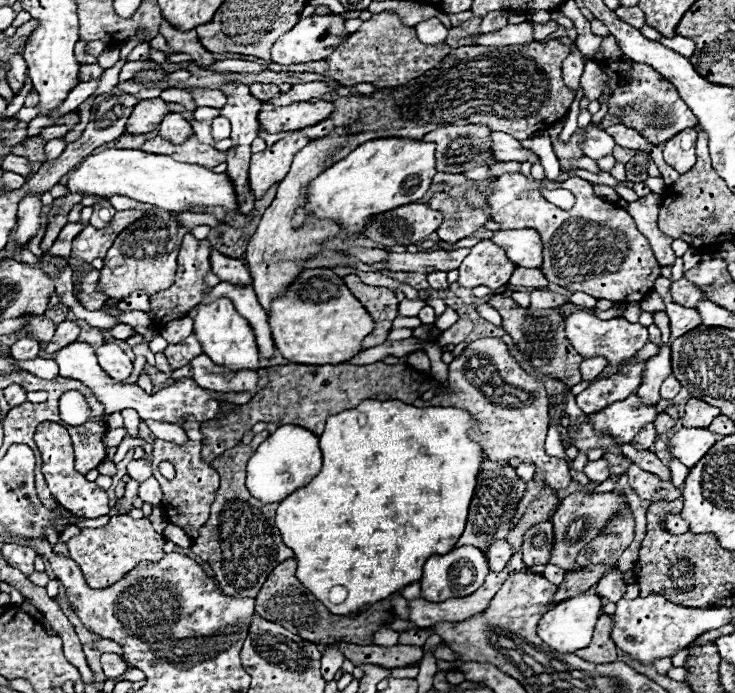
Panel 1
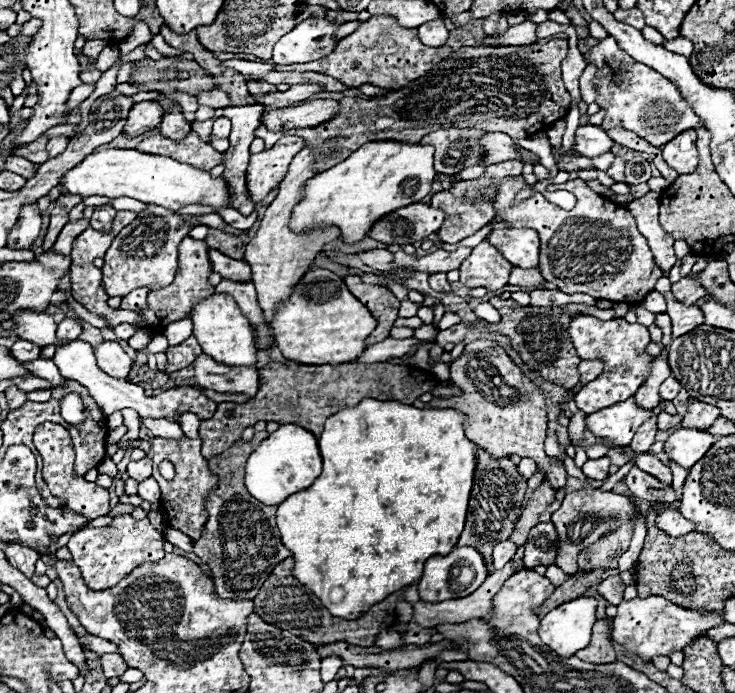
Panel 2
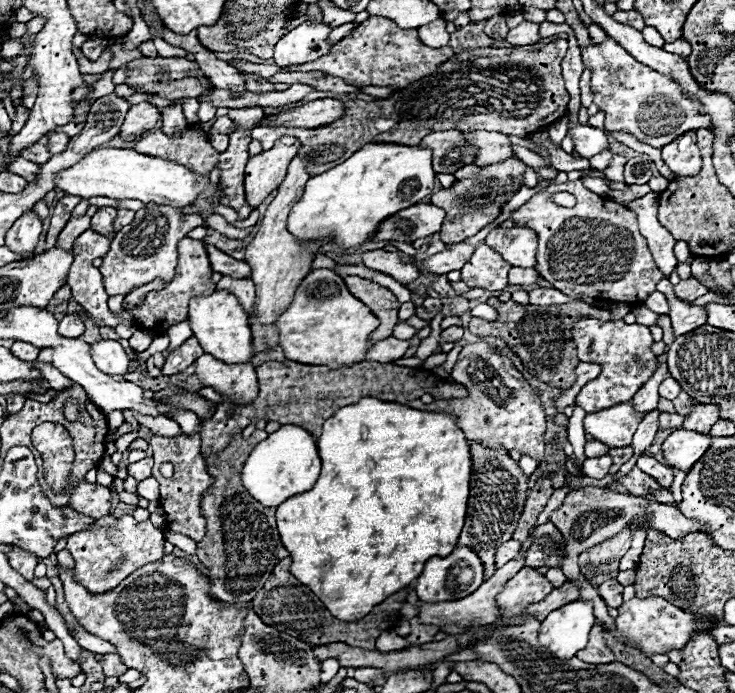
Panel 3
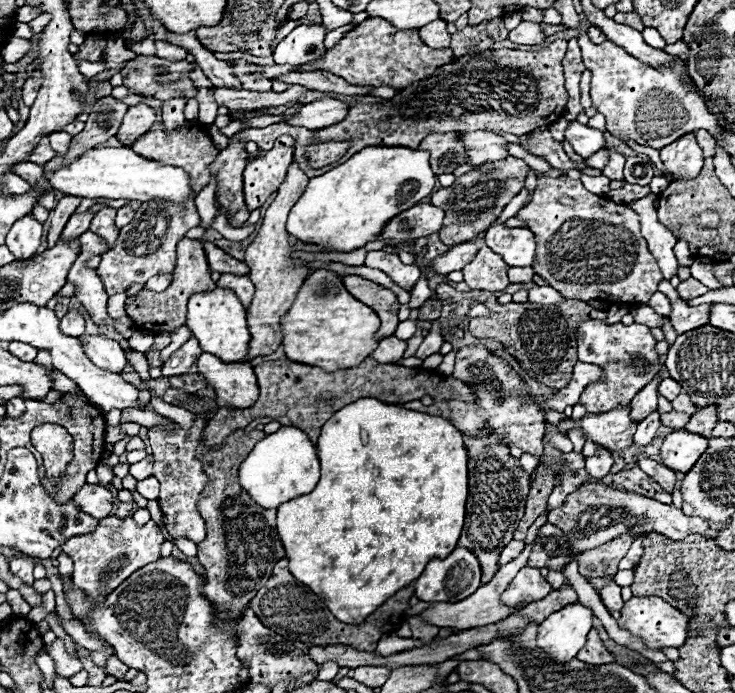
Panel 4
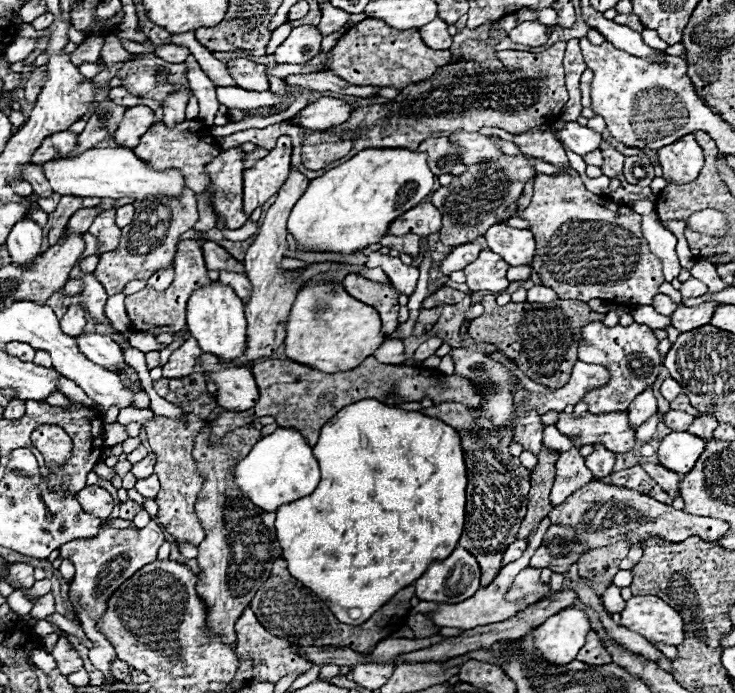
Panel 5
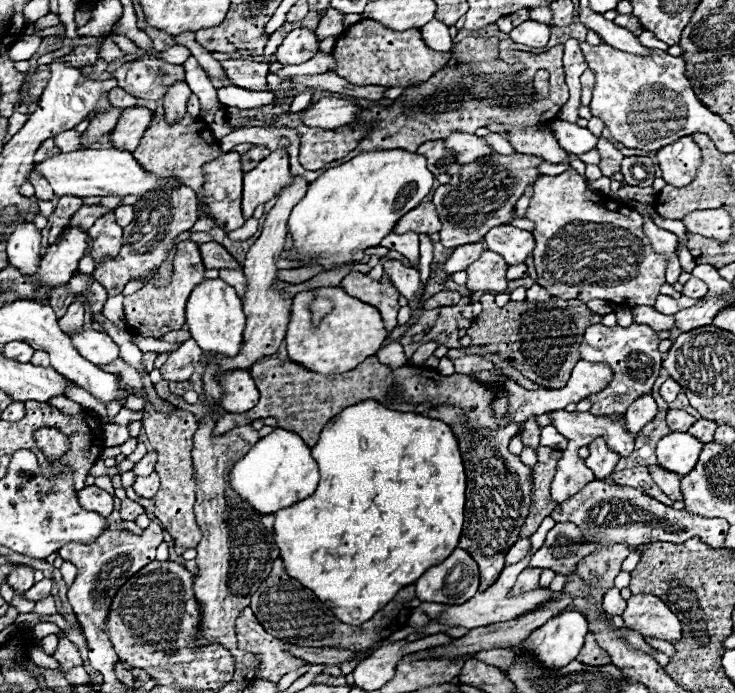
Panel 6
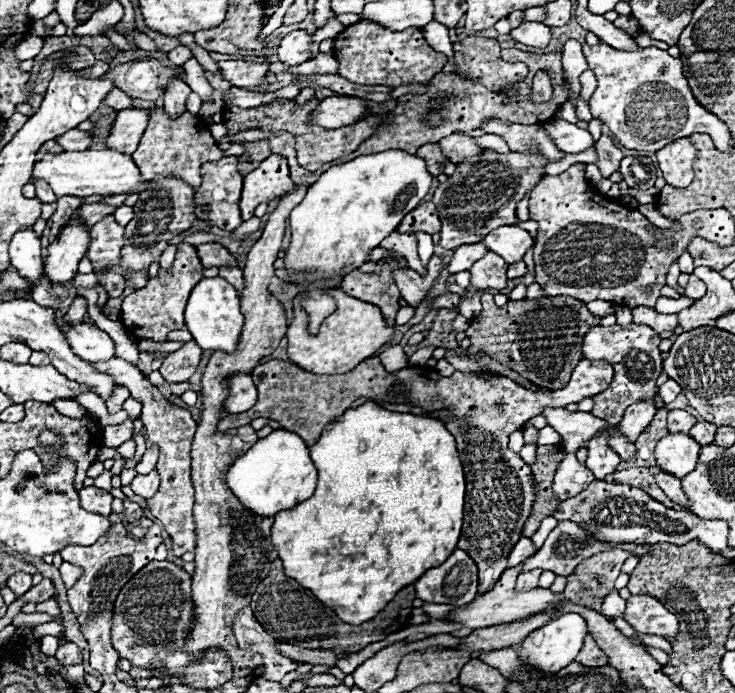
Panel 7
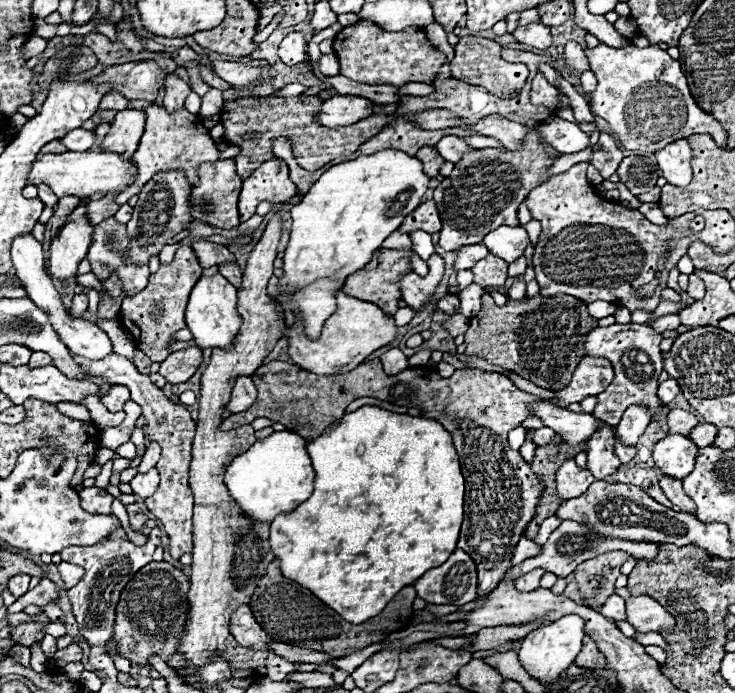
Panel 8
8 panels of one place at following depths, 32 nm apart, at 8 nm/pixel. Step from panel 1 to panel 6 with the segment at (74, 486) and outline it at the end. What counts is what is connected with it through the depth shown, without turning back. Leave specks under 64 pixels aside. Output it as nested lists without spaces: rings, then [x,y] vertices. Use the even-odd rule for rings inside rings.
[[[44,428],[36,432],[36,444],[38,448],[42,448],[42,452],[50,458],[50,461],[60,460],[66,450],[68,450],[68,438],[64,434],[60,434],[60,430],[52,430],[52,428]],[[86,486],[84,490],[78,492],[78,500],[80,500],[80,506],[84,510],[90,510],[90,512],[98,512],[100,516],[108,516],[114,506],[112,506],[112,496],[96,486]]]

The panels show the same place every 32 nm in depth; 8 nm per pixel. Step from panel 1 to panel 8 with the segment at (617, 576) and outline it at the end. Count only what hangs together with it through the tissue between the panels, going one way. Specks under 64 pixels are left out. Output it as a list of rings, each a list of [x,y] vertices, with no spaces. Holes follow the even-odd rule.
[[[612,594],[606,600],[606,604],[600,608],[600,612],[604,616],[608,616],[610,620],[614,620],[614,622],[624,622],[624,616],[626,616],[626,612],[624,612],[624,598],[620,598],[618,594]]]

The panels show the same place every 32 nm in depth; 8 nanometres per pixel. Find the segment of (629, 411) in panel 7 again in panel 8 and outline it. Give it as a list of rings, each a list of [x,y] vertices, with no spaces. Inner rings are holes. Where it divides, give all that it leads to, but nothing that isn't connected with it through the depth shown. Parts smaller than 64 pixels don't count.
[[[630,406],[628,412],[624,412],[620,424],[616,426],[616,438],[622,444],[636,446],[648,424],[650,424],[648,410],[642,406]]]

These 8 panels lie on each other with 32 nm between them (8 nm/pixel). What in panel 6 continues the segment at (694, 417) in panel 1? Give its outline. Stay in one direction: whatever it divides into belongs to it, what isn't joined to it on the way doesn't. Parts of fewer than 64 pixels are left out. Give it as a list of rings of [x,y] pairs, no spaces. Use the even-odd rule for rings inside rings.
[[[700,418],[700,420],[696,420],[696,424],[692,424],[692,428],[688,432],[692,432],[692,436],[696,436],[698,440],[704,440],[708,444],[708,442],[712,442],[712,436],[714,436],[716,428],[718,428],[716,422]]]

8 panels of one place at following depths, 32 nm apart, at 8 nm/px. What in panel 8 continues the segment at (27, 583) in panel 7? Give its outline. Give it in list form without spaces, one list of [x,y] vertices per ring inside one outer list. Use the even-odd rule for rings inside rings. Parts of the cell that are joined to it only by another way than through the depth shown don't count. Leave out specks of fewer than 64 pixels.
[[[18,574],[18,576],[10,578],[8,590],[18,598],[18,596],[22,596],[22,594],[28,592],[28,584],[30,584],[30,576],[28,574]]]

